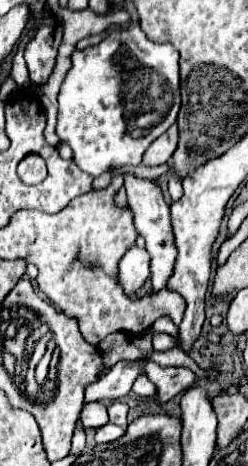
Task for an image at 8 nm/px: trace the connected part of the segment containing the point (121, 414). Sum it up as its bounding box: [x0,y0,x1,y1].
[109,401,129,429]

